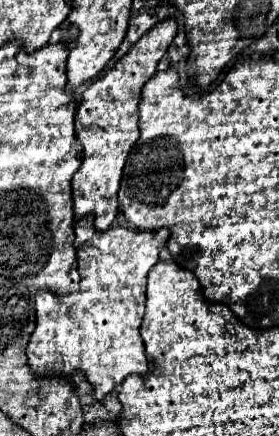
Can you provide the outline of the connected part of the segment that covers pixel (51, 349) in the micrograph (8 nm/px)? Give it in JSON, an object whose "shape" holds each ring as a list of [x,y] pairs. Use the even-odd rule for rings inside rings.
{"shape":[[[90,213],[76,221],[74,247],[78,248],[80,289],[66,297],[56,297],[50,291],[36,293],[36,329],[28,343],[28,365],[34,375],[46,379],[70,379],[80,371],[92,385],[94,399],[102,401],[128,375],[142,377],[148,371],[140,337],[146,275],[158,263],[158,255],[166,247],[170,231],[110,227],[95,235],[91,227],[93,219]],[[92,232],[94,237],[86,243]]]}

